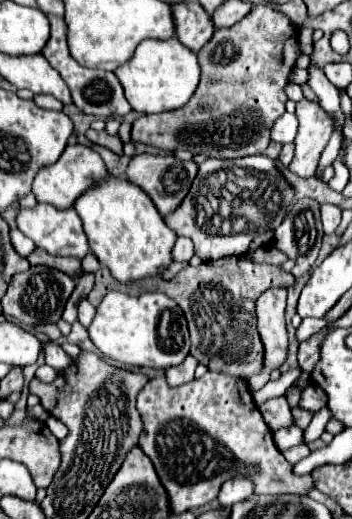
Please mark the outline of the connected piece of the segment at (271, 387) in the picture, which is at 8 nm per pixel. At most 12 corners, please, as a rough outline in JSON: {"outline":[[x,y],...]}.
{"outline":[[300,368],[284,372],[278,380],[268,382],[262,390],[252,392],[256,404],[266,398],[282,396],[300,376]]}

